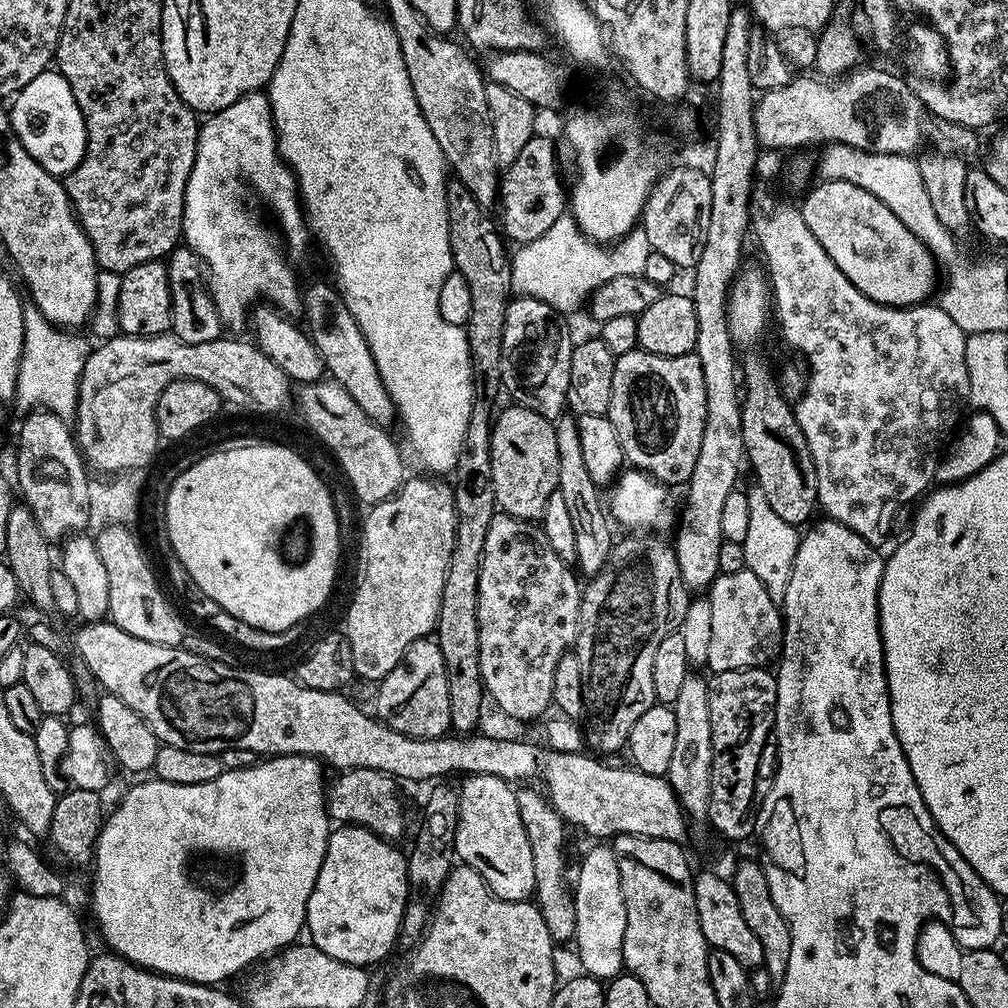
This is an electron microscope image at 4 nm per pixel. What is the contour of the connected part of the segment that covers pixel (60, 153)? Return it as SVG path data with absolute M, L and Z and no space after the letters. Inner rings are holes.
M49 70L38 74L38 78L30 82L30 86L17 92L10 104L10 115L12 132L18 138L18 142L22 142L26 154L30 154L30 158L34 158L34 162L38 162L50 175L63 178L80 165L88 141L86 122L82 118L82 110L78 110L78 102L74 102L74 90L70 90L70 82L62 78L60 71Z

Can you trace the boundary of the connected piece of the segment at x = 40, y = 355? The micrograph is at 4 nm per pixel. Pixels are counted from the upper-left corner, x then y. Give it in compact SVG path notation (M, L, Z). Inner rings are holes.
M28 306L24 309L24 317L26 318L26 334L22 342L22 364L18 366L18 382L20 390L18 393L19 403L32 404L28 406L39 405L41 409L53 412L65 418L71 417L76 410L76 392L48 392L48 384L72 384L79 385L80 375L86 366L86 358L90 351L90 344L72 330L65 330L51 324L40 311L34 306Z

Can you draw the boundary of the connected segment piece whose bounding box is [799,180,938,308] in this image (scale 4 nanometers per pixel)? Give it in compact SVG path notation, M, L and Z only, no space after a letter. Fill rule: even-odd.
M841 180L817 185L799 205L800 213L806 218L806 226L810 226L810 234L822 242L822 250L830 254L834 266L850 278L859 292L879 304L906 308L925 303L931 297L928 295L937 291L938 265L930 250L874 194Z

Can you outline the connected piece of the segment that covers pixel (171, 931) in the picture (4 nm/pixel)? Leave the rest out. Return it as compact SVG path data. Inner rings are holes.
M272 756L271 758L261 759L254 766L243 768L242 770L234 770L233 768L225 770L217 780L210 782L202 782L198 786L178 786L174 782L162 782L155 778L148 778L145 784L136 784L132 789L125 791L120 800L120 804L116 808L111 809L107 813L103 828L100 829L100 837L96 843L96 854L94 857L94 869L96 873L92 876L92 912L96 915L96 924L100 927L100 932L104 935L104 940L109 944L111 951L115 955L122 956L129 960L138 968L147 968L150 972L159 972L162 976L173 976L175 980L189 980L191 984L207 984L209 986L223 985L223 980L228 980L231 976L239 974L243 968L251 969L252 963L255 960L263 961L265 958L271 957L273 954L279 953L281 950L288 947L297 939L296 936L306 924L306 917L308 915L308 899L314 890L314 882L318 878L318 870L322 870L322 862L324 861L324 846L328 843L330 835L330 817L326 807L326 779L324 780L325 769L322 767L321 761L317 760L315 756ZM184 864L188 864L188 880L196 880L196 876L200 876L200 868L204 868L204 876L200 876L200 880L204 880L204 884L196 884L196 888L208 888L208 892L204 892L204 900L224 900L224 908L264 908L264 900L268 900L268 880L272 880L272 924L176 924L176 920L160 920L160 908L156 908L156 920L152 920L152 908L148 908L148 912L140 912L140 896L148 896L148 904L152 904L152 896L156 896L156 904L160 904L160 896L168 896L168 892L160 892L160 884L168 884L168 880L160 880L160 876L164 876L164 868L184 868Z

